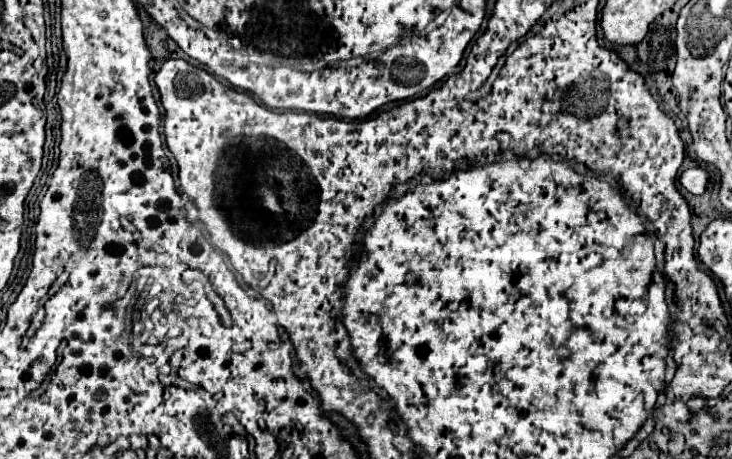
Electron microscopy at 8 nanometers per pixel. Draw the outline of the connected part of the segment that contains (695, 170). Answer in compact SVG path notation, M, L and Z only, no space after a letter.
M692 167L692 169L686 169L682 175L680 175L680 185L690 193L690 195L702 195L708 187L708 181L710 181L710 175L708 171L700 169L700 167Z

